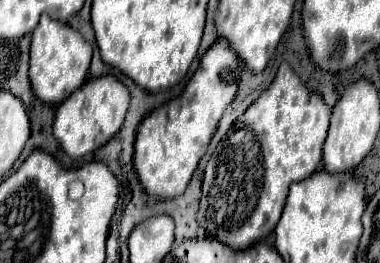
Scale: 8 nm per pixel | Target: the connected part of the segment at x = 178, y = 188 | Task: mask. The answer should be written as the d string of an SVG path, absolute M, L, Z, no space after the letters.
M219 39L203 55L195 75L185 87L185 93L171 103L149 113L137 129L133 167L147 193L149 203L175 199L187 189L199 159L219 125L219 119L237 93L239 57L227 41Z

